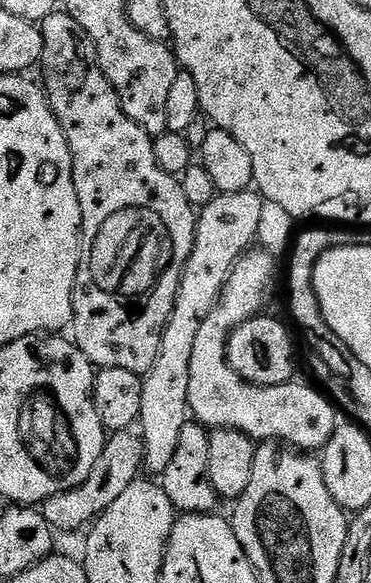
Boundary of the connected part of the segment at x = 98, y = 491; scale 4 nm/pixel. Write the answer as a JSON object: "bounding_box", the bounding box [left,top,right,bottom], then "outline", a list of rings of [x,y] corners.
{"bounding_box":[39,430,143,533],"outline":[[[129,430],[110,435],[105,441],[103,454],[99,454],[99,462],[95,462],[95,470],[87,474],[85,481],[77,488],[55,494],[40,505],[39,511],[45,515],[54,533],[77,532],[81,527],[84,529],[92,525],[98,516],[102,516],[107,506],[111,506],[111,502],[115,502],[115,498],[119,498],[119,494],[123,494],[123,490],[127,490],[127,486],[138,479],[142,468],[143,445],[140,439]]]}

